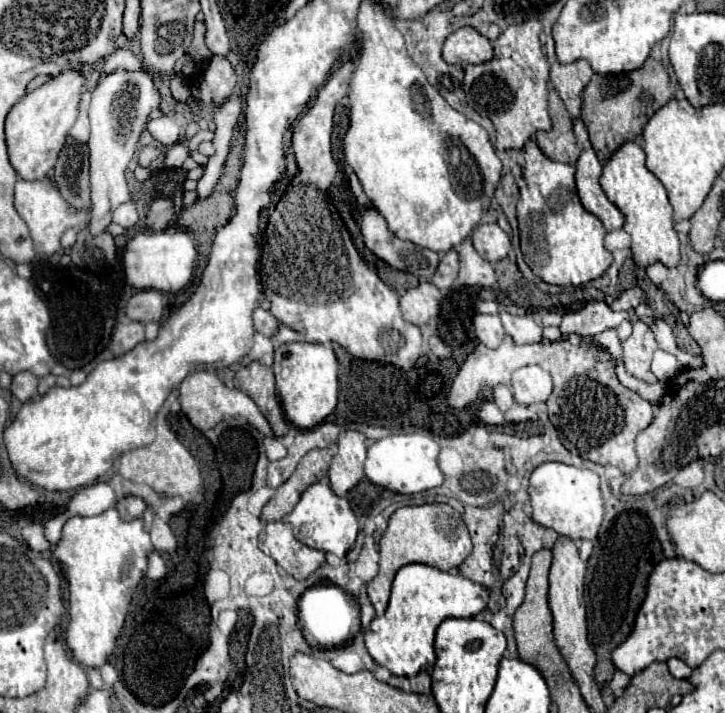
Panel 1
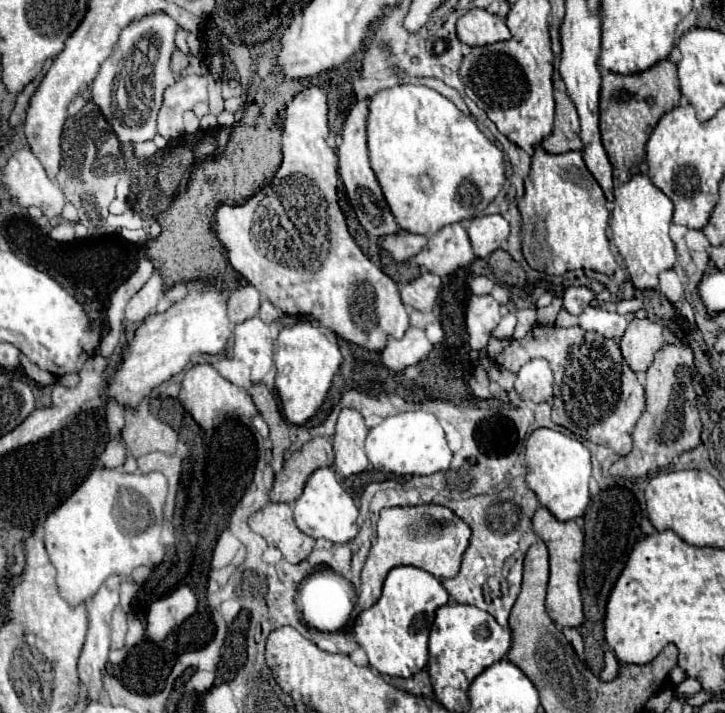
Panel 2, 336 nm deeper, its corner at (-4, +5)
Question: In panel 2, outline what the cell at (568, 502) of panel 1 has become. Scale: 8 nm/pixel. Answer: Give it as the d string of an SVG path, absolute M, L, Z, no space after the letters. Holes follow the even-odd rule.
M537 428L527 440L527 486L537 494L541 506L545 506L559 520L573 520L585 514L589 504L589 478L591 460L589 450L575 438L551 428Z

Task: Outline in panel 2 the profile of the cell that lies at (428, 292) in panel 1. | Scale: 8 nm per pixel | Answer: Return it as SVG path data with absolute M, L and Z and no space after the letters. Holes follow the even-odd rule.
M425 272L401 288L401 300L403 304L413 306L415 310L429 312L435 306L439 290L441 290L441 278L437 274Z

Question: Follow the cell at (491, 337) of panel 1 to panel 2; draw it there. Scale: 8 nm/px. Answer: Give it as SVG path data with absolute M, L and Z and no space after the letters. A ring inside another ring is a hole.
M471 296L467 300L467 312L465 312L465 326L469 334L469 346L475 350L481 350L487 346L491 330L499 324L499 302L491 296Z

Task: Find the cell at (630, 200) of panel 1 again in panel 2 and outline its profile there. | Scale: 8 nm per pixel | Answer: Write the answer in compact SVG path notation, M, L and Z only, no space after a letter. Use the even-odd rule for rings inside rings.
M643 174L633 176L627 184L615 188L611 212L611 242L617 246L625 260L631 282L635 288L657 288L657 276L677 262L675 246L669 238L673 216L673 202Z

